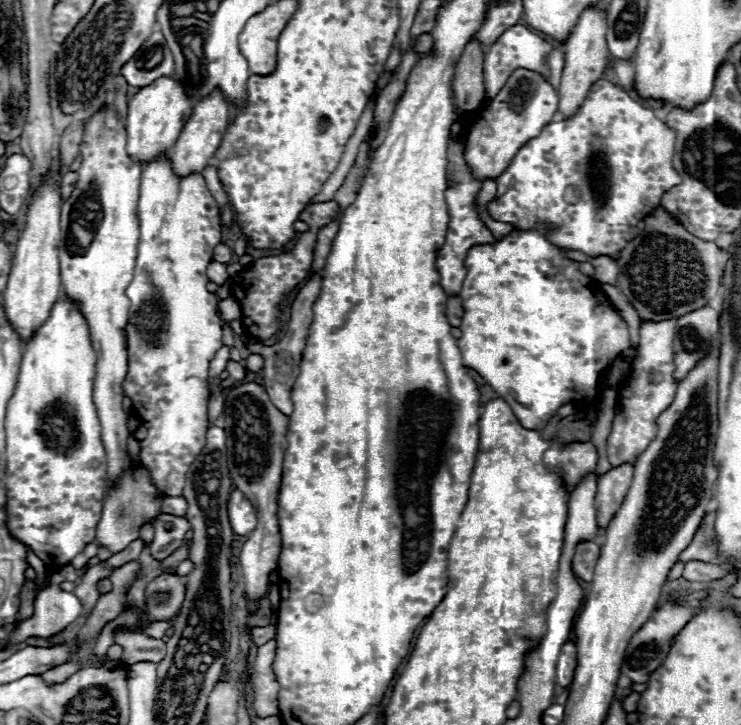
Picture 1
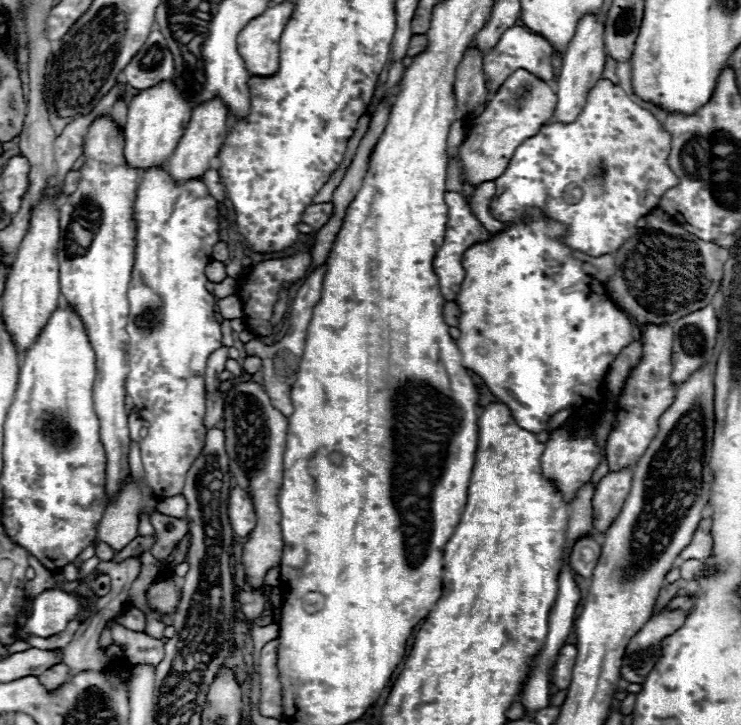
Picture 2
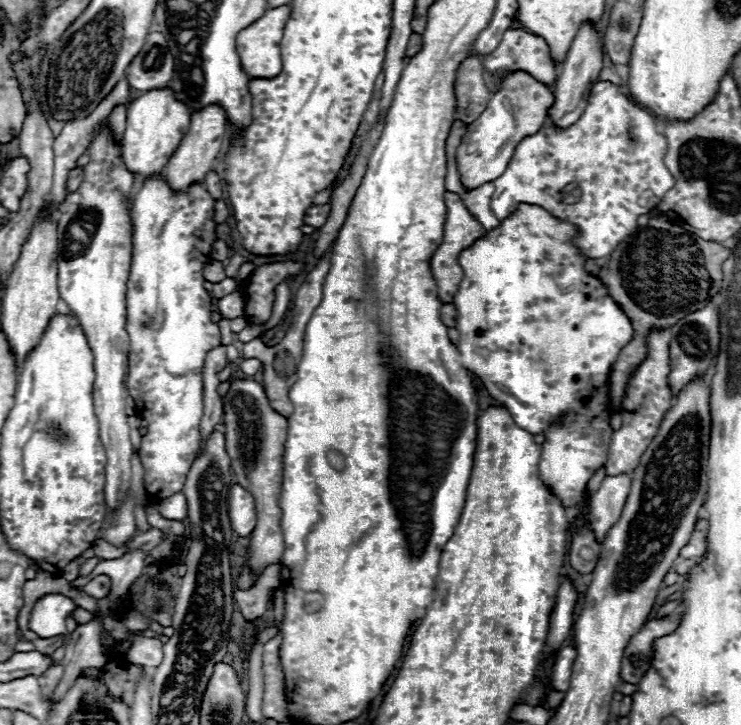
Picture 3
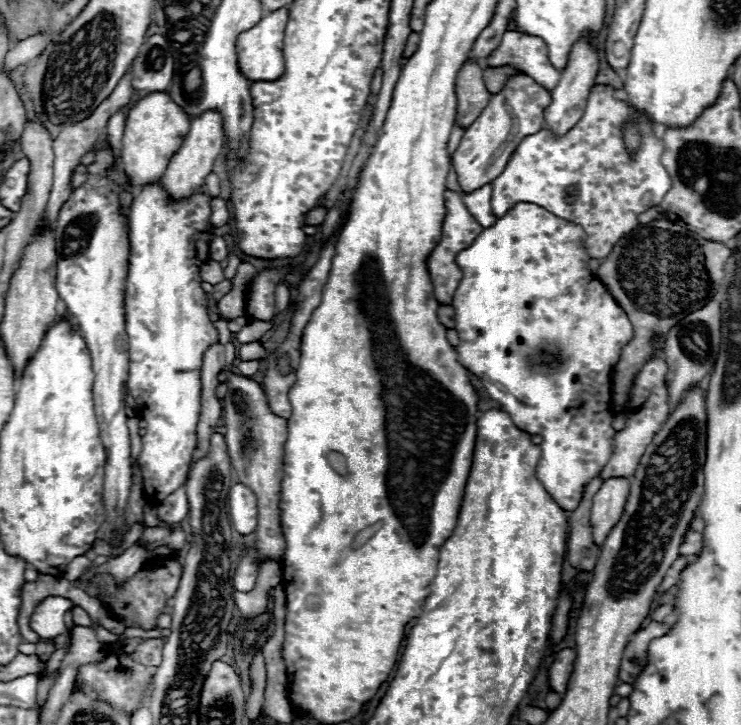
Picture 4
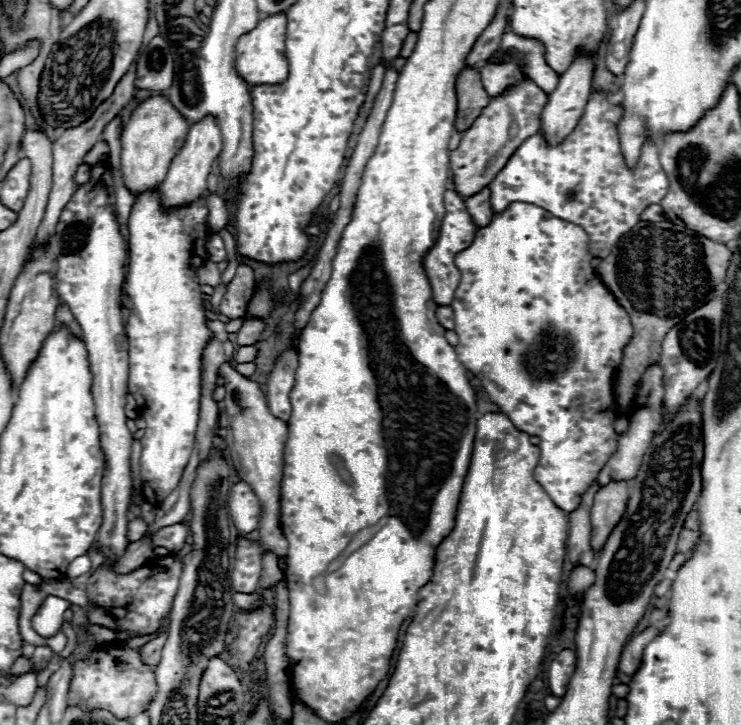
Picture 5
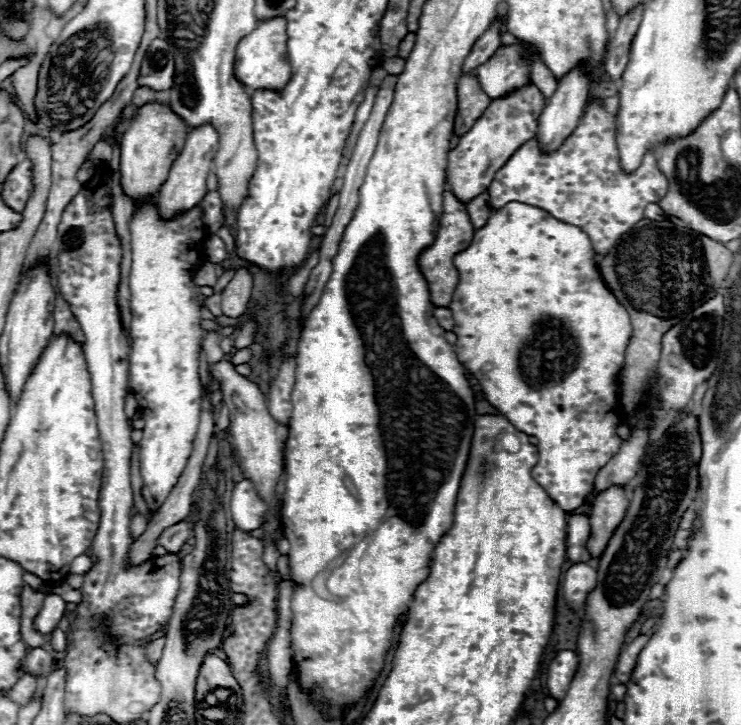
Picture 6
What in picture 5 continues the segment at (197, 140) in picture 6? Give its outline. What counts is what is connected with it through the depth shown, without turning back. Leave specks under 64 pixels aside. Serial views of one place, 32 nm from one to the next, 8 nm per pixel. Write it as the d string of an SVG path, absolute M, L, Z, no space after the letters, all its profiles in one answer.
M206 116L200 122L190 126L184 146L178 150L178 156L174 156L174 160L170 162L166 180L162 180L162 184L160 184L162 202L166 208L188 204L206 192L206 176L210 174L212 164L214 164L216 156L220 154L220 150L222 150L222 132L218 128L218 122L214 116Z

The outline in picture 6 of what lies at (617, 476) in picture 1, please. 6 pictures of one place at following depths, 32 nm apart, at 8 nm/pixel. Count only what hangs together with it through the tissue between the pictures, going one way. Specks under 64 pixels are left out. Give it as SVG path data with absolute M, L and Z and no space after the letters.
M610 486L606 492L598 494L592 502L592 514L590 514L590 540L588 550L592 558L598 558L618 524L622 522L628 508L628 496L624 486Z

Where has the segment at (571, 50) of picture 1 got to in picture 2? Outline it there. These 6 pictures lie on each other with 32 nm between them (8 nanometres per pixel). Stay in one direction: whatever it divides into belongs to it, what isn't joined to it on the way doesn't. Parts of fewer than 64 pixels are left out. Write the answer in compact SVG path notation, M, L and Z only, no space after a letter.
M586 14L582 16L582 20L578 22L578 28L564 52L564 64L562 64L562 72L560 72L560 80L558 80L558 104L554 110L554 116L558 118L558 122L572 122L584 108L586 104L586 96L590 92L590 88L602 78L602 70L606 64L606 44L604 44L604 22L602 16L594 16L594 14Z

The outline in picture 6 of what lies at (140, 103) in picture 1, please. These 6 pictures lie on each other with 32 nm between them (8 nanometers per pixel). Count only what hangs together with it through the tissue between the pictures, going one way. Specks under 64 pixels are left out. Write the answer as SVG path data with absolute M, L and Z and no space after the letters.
M160 102L144 104L134 120L128 124L122 142L120 142L120 174L122 174L122 188L124 192L138 202L144 196L158 194L160 186L168 178L168 170L182 150L188 136L186 122L170 108Z

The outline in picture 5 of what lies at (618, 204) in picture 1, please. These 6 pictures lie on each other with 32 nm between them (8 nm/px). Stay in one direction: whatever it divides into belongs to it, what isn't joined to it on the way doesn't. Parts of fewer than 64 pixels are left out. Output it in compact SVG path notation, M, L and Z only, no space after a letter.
M594 90L590 94L590 100L586 104L586 110L576 124L576 128L556 146L548 146L544 136L538 132L530 138L526 138L510 156L508 164L502 168L502 172L490 182L490 204L494 212L504 212L512 202L526 202L536 204L556 218L562 218L566 222L578 224L588 234L588 246L590 254L594 258L606 258L610 254L610 248L620 240L622 234L630 232L634 224L640 222L640 214L650 204L660 204L660 200L666 196L670 188L670 180L666 172L660 166L660 146L652 140L644 142L638 164L634 168L626 166L622 148L620 148L620 134L618 134L618 122L624 114L622 104L612 104L608 100L608 94L604 90Z

